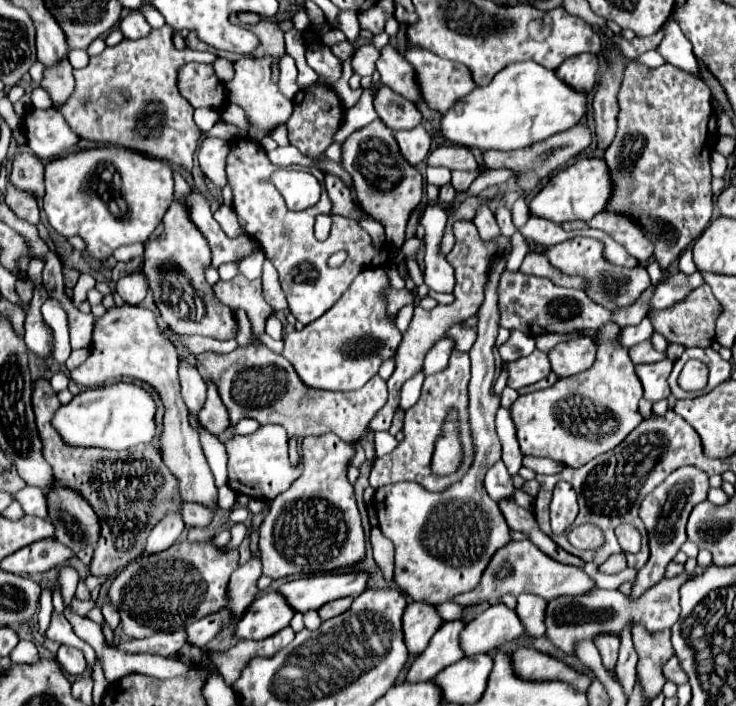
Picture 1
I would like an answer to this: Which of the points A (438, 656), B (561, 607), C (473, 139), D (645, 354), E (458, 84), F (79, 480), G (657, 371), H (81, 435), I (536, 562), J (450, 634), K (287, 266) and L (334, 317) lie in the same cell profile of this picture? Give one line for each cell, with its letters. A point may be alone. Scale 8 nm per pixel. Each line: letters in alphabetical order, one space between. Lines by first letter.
A J
B
C
D
E
F
G
H
I
K
L

